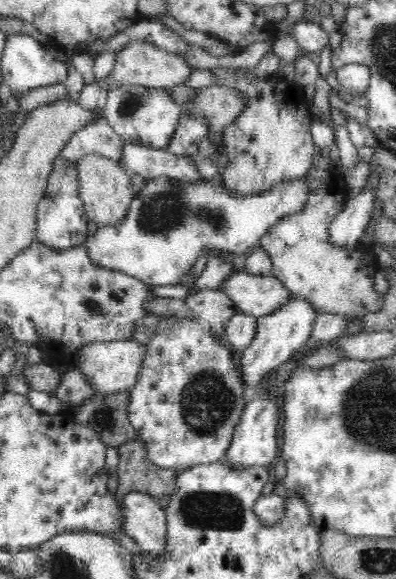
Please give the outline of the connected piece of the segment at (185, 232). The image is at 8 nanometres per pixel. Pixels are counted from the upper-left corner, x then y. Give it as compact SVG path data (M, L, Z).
M304 177L278 184L268 191L250 196L232 195L220 180L186 183L186 187L182 187L173 180L157 178L146 181L140 191L137 191L124 219L120 219L114 225L98 228L93 235L87 236L83 245L86 246L90 261L94 265L121 271L153 286L176 285L202 254L210 254L210 251L224 251L229 254L249 253L258 246L259 239L268 233L278 219L302 211L308 195L310 188L308 180Z

